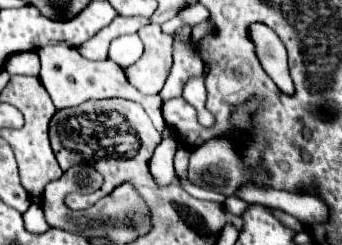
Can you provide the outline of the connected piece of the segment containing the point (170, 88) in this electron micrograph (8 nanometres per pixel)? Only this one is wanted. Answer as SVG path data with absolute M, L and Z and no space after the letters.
M183 25L175 31L175 51L173 51L173 67L165 81L165 87L161 89L163 101L181 97L183 85L189 77L203 75L203 59L199 51L191 45L191 25Z

